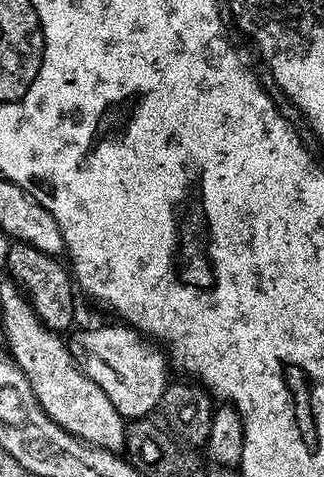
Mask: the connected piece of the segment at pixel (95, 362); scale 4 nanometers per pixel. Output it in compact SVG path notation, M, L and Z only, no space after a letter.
M122 322L116 324L75 329L69 335L71 338L67 339L68 350L80 365L82 373L105 392L124 420L149 417L163 398L170 380L166 376L167 357L161 349L151 351L144 345L145 337L134 327Z

